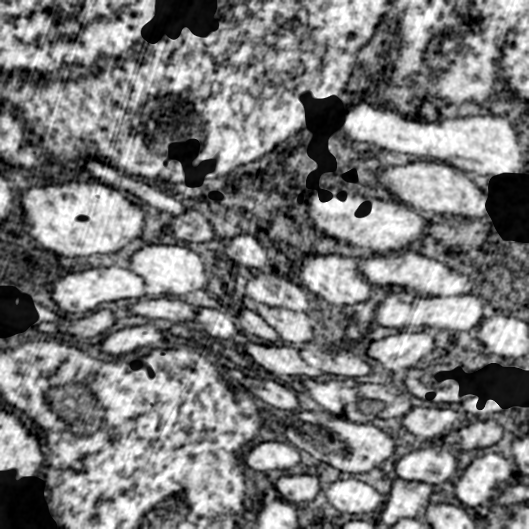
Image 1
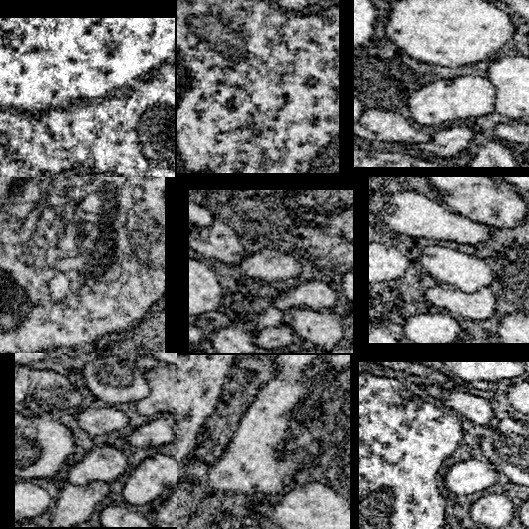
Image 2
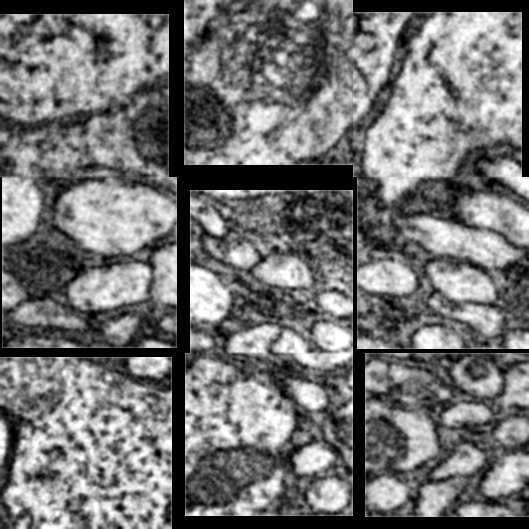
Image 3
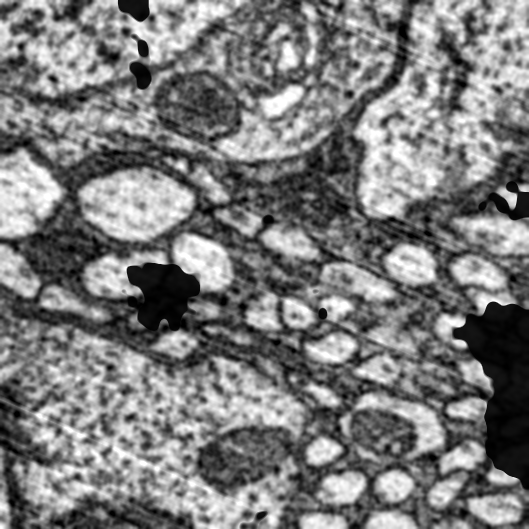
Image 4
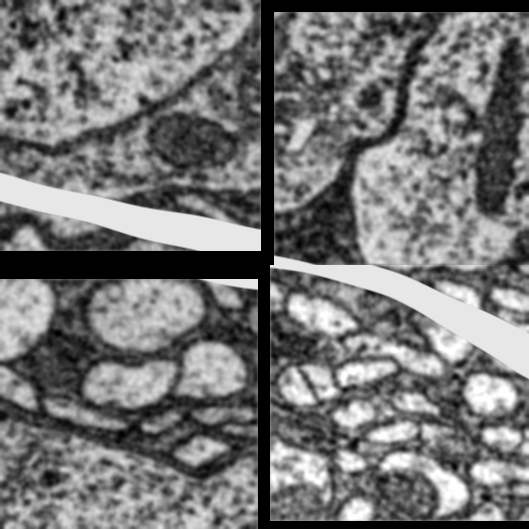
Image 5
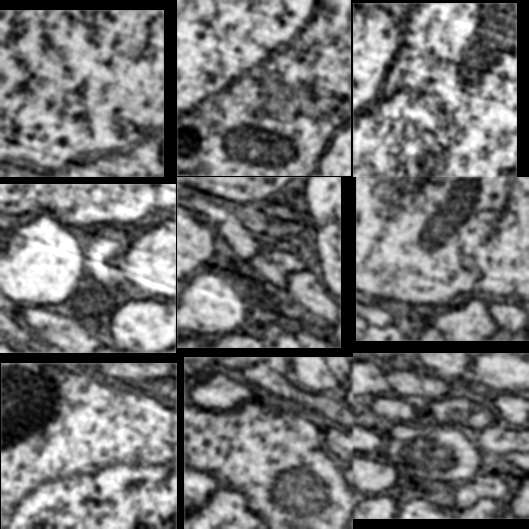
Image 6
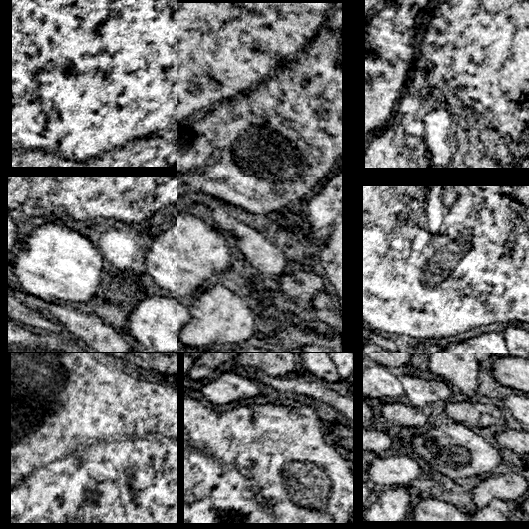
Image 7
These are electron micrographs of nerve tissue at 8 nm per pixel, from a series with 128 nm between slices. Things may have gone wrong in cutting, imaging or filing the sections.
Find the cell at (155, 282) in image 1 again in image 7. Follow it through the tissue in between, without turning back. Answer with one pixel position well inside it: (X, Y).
(218, 318)

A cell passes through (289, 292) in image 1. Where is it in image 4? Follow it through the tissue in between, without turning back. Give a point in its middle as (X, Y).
(355, 280)

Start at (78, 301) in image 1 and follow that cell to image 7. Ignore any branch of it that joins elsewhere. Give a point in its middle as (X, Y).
(163, 326)

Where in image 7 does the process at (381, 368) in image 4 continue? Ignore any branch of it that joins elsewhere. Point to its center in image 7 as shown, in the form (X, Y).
(404, 416)

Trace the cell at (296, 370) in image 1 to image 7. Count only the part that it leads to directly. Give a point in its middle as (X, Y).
(376, 383)

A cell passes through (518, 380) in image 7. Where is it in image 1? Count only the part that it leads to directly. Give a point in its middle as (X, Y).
(402, 351)

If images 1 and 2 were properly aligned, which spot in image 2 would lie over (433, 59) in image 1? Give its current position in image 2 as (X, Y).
(260, 424)

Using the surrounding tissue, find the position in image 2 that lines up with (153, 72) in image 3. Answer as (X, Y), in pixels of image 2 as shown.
(158, 75)

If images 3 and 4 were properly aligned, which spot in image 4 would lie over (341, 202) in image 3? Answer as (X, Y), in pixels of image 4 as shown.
(334, 163)

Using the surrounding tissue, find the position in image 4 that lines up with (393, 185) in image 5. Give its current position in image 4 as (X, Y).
(384, 143)

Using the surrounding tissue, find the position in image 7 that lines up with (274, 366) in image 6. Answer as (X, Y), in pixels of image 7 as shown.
(270, 358)

